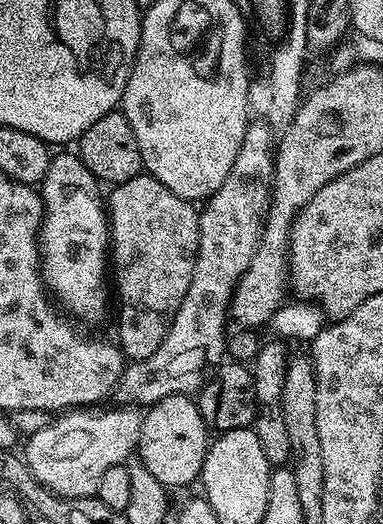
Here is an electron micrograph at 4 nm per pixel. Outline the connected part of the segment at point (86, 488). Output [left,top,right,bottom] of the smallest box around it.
[24,407,143,497]

